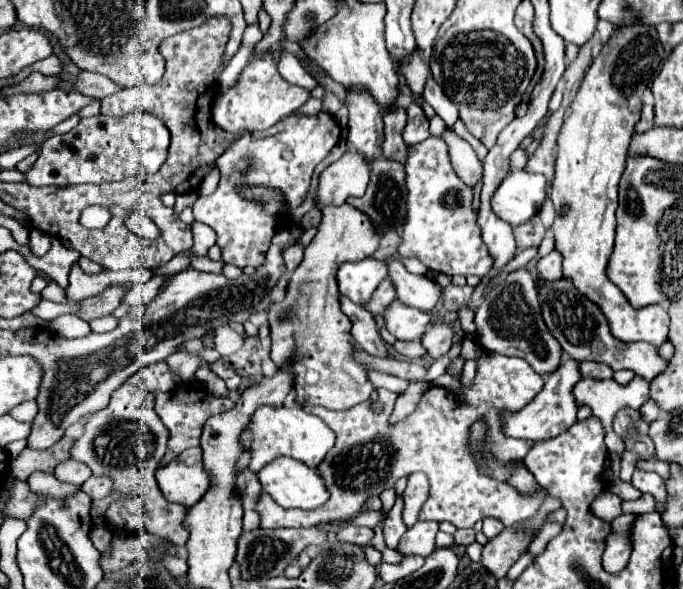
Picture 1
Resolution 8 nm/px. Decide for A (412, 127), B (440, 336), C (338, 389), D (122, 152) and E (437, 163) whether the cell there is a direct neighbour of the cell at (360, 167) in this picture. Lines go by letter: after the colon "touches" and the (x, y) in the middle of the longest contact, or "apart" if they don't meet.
A: apart
B: apart
C: touches (333, 205)
D: apart
E: apart

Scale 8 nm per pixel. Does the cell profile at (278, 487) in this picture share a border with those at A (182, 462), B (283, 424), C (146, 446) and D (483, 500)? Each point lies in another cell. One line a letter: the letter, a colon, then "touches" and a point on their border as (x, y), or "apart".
A: apart
B: touches (288, 457)
C: apart
D: touches (297, 507)

